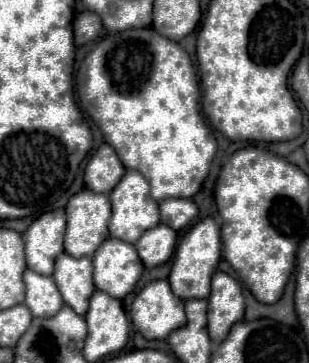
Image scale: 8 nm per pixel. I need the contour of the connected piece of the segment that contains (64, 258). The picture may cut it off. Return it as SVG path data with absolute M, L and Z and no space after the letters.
M69 254L57 256L53 280L65 300L79 316L85 316L89 298L95 292L91 258L73 258Z

